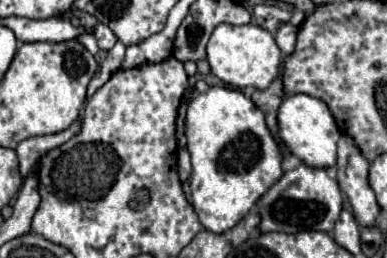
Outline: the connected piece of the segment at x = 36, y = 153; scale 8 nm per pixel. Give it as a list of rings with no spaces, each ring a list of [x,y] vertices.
[[[77,121],[65,131],[59,131],[53,135],[37,135],[37,137],[29,137],[29,139],[21,141],[17,145],[21,175],[27,177],[31,173],[35,161],[41,157],[41,153],[45,153],[45,149],[55,149],[57,145],[61,145],[61,141],[67,141],[73,135],[73,129],[77,129]]]

